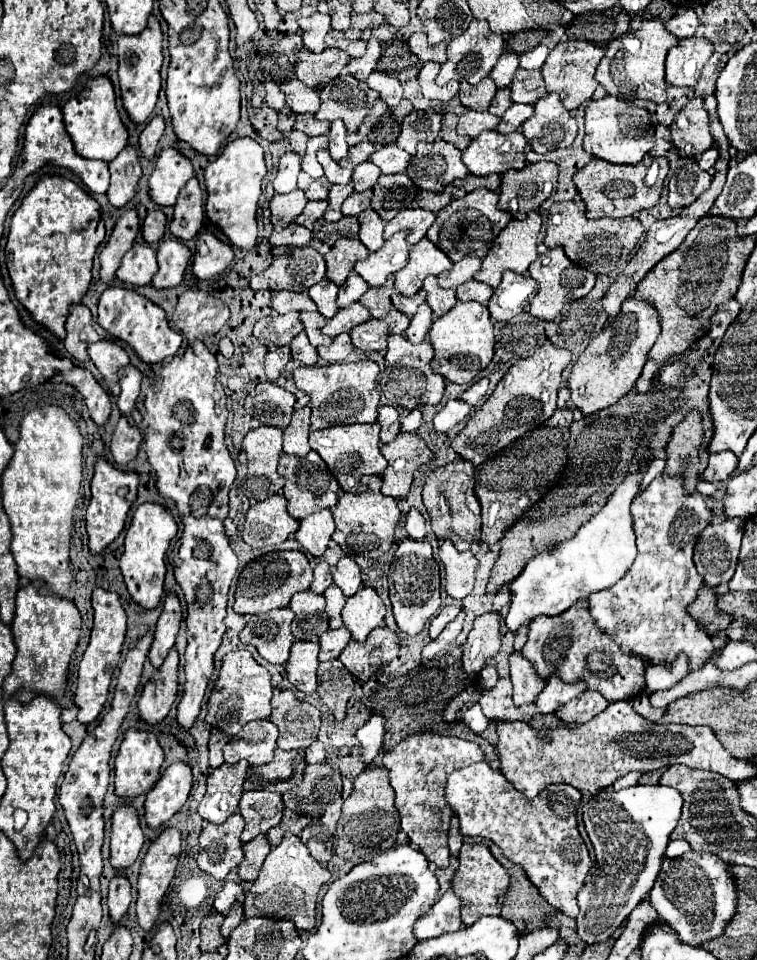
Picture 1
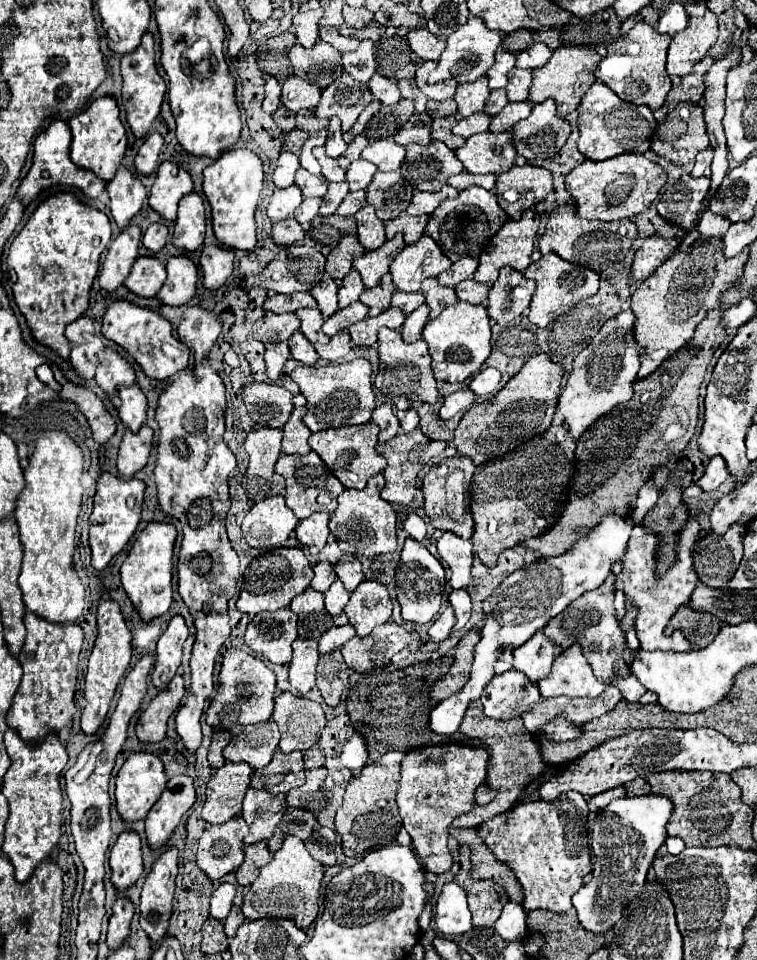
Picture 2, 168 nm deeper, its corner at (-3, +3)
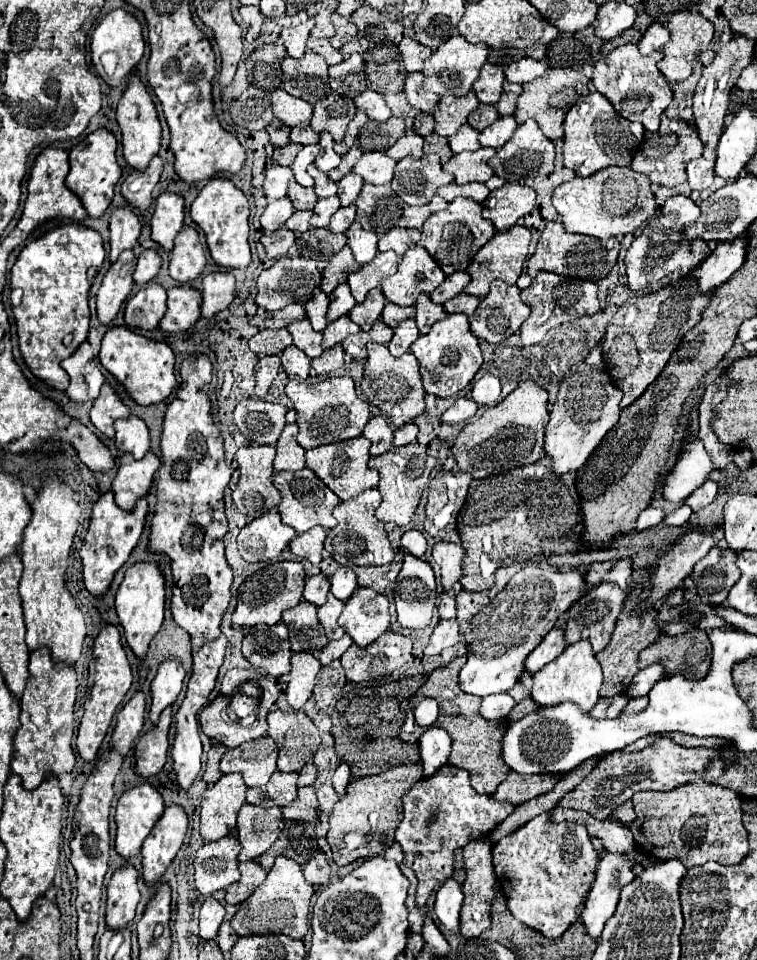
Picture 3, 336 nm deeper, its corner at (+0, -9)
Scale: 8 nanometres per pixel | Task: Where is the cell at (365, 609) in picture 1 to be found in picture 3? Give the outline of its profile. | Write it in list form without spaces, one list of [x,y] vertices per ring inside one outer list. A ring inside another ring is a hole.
[[[358,587],[346,601],[338,625],[344,627],[358,647],[374,643],[390,627],[388,599],[374,589]]]

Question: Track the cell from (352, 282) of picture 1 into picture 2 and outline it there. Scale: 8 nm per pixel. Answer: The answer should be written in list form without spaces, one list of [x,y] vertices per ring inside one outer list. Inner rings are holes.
[[[351,269],[339,287],[339,307],[347,307],[347,305],[359,301],[363,291],[365,291],[365,285],[361,281],[361,275],[355,269]]]

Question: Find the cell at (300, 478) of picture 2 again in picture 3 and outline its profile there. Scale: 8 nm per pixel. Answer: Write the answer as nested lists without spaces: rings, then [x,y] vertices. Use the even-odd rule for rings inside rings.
[[[308,469],[274,471],[272,483],[282,495],[282,503],[278,505],[278,513],[286,525],[296,529],[296,533],[304,533],[316,525],[322,525],[326,529],[336,527],[336,519],[332,515],[332,509],[340,503],[340,499],[314,475],[314,471],[308,471]]]

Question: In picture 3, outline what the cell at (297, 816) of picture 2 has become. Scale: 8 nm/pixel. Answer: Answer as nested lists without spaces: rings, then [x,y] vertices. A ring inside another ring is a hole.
[[[286,821],[286,827],[282,829],[282,835],[274,843],[274,847],[270,847],[270,851],[266,851],[266,855],[260,857],[260,865],[266,871],[270,871],[278,855],[290,857],[296,863],[304,865],[310,861],[310,855],[314,855],[316,849],[318,845],[316,845],[316,833],[314,833],[312,823]]]

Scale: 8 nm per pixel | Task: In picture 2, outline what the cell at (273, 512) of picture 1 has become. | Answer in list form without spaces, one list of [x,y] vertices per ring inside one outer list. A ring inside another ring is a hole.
[[[283,495],[267,497],[251,507],[243,519],[243,537],[251,547],[273,549],[281,547],[299,519],[285,505]]]

